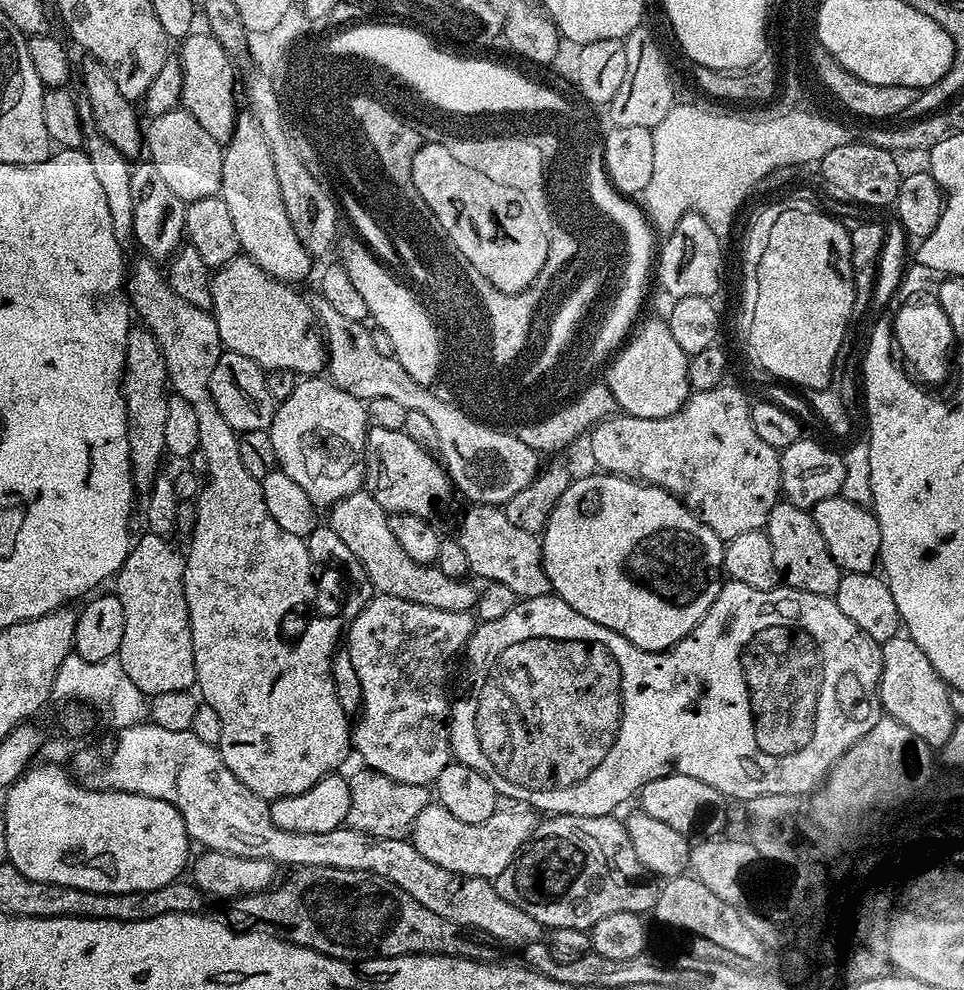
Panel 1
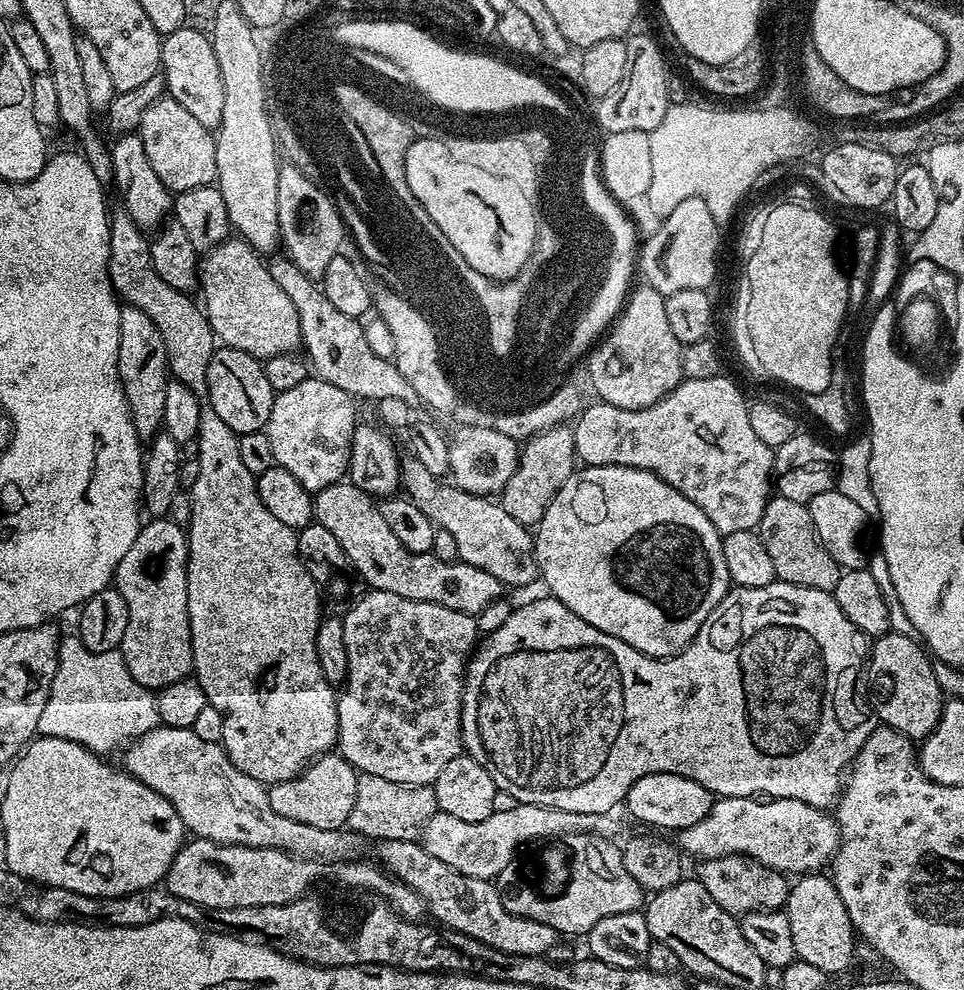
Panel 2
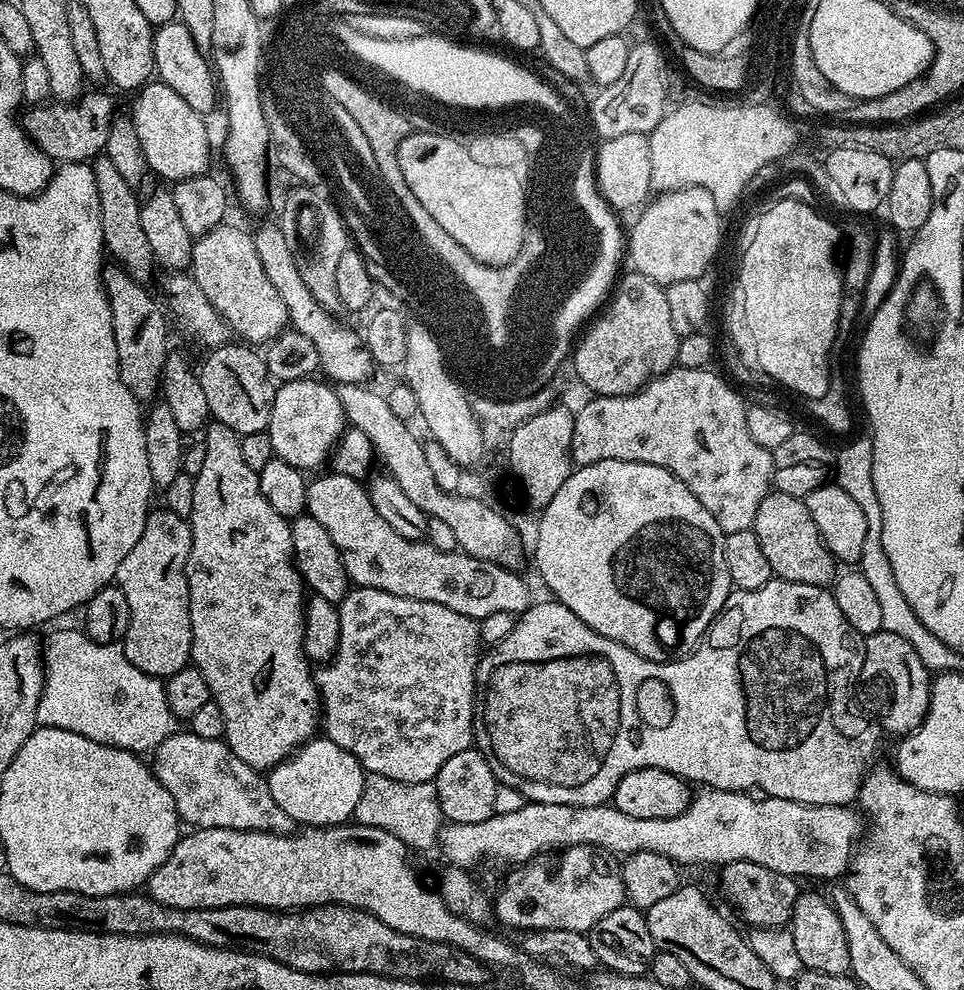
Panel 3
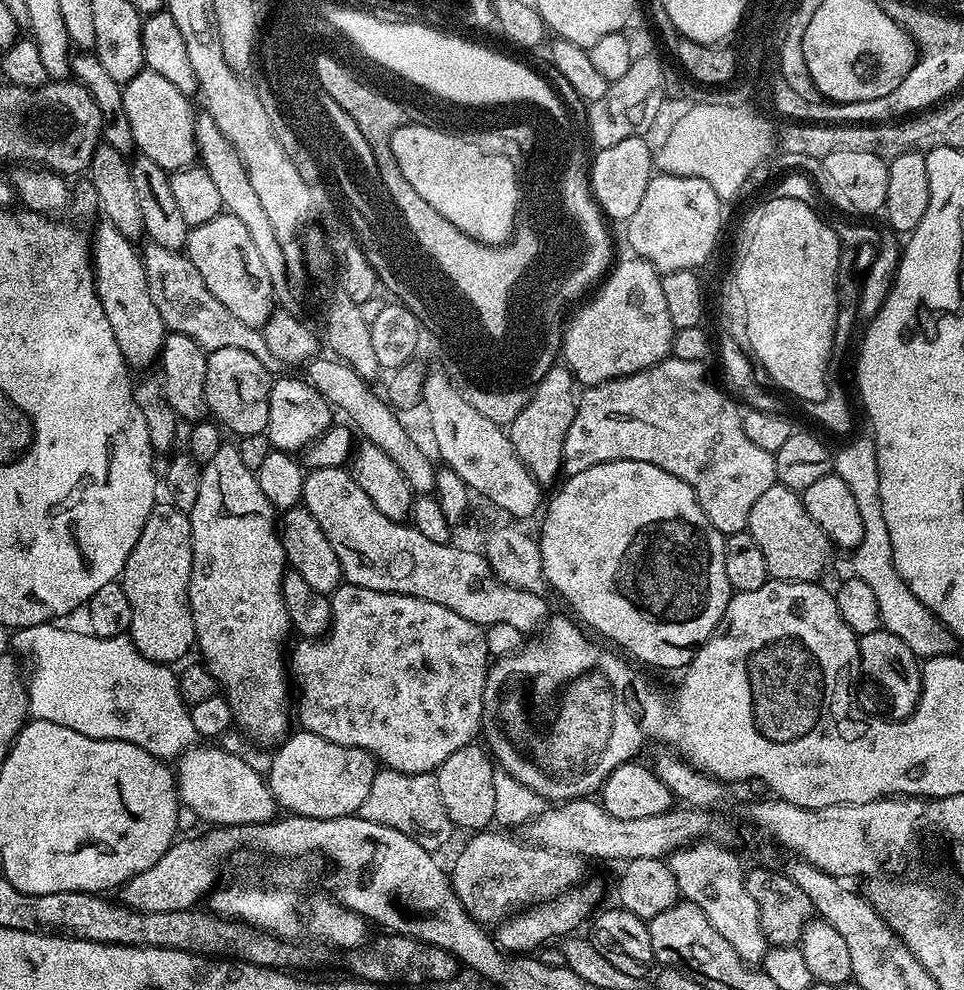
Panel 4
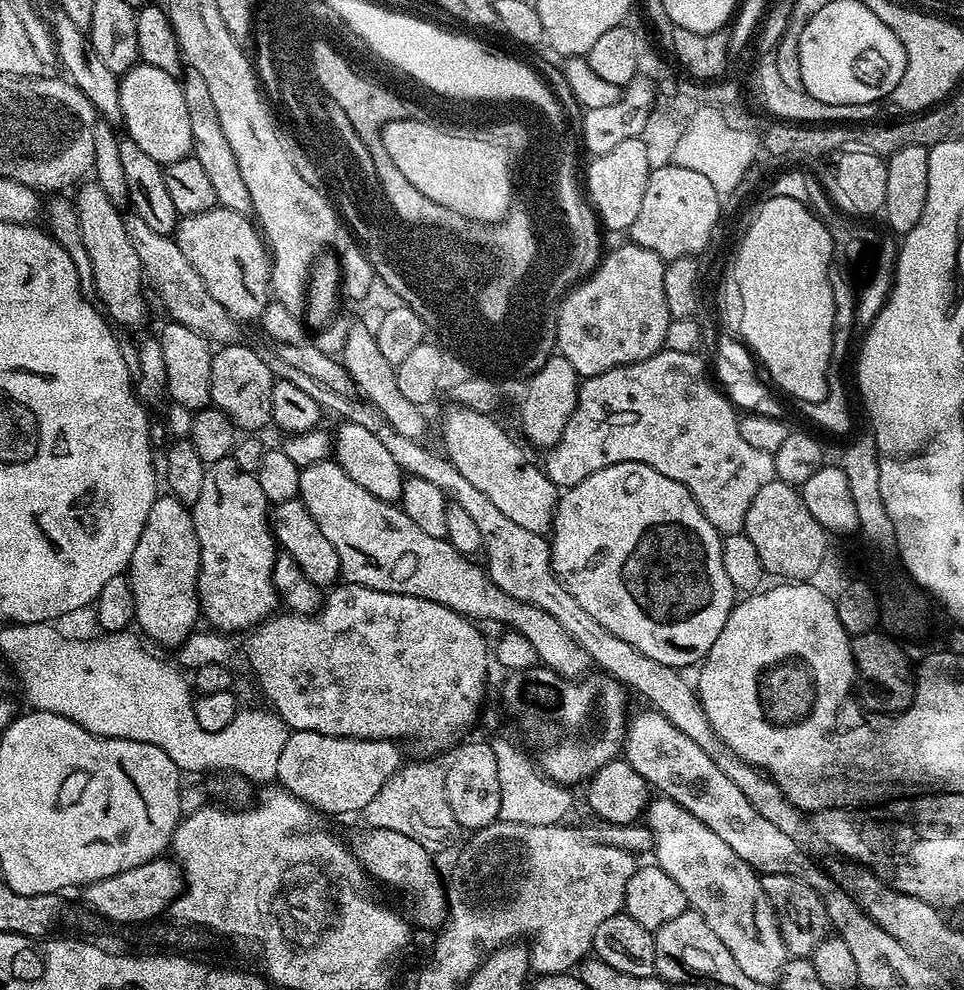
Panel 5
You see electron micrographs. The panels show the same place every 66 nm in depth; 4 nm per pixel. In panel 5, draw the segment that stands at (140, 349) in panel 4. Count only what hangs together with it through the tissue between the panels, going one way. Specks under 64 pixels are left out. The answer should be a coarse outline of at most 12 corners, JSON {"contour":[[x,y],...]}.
{"contour":[[94,182],[74,203],[95,299],[113,325],[148,316],[121,209]]}

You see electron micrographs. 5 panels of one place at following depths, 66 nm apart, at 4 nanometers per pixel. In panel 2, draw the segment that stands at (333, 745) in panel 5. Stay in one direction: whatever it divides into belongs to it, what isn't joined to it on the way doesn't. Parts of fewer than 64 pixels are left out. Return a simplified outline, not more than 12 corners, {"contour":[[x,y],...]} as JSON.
{"contour":[[319,756],[297,776],[268,788],[277,814],[345,827],[356,769]]}

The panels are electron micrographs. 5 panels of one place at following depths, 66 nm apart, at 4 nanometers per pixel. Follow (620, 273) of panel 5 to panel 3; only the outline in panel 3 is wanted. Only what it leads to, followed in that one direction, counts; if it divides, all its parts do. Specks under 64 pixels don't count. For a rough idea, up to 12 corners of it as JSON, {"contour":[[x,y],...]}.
{"contour":[[619,277],[570,357],[597,396],[676,364],[664,288]]}

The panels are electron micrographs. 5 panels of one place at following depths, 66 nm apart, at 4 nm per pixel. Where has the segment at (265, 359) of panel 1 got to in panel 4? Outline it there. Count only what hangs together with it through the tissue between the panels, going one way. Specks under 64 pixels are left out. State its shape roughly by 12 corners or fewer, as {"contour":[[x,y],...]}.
{"contour":[[238,218],[188,233],[206,287],[246,325],[272,316],[270,277]]}

